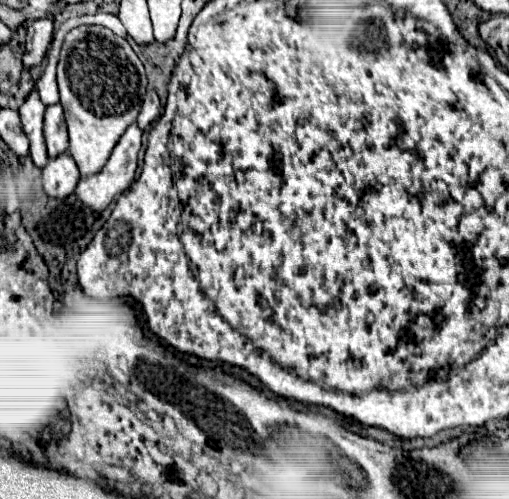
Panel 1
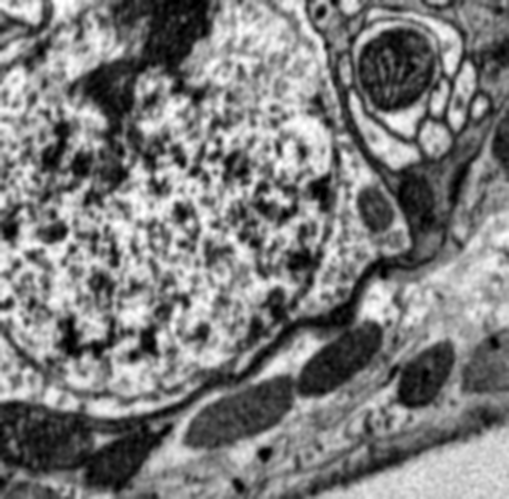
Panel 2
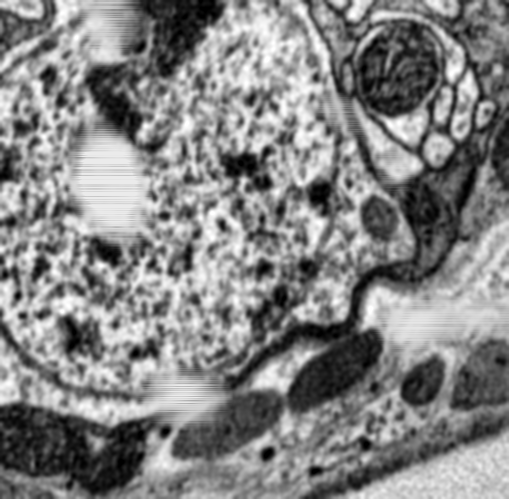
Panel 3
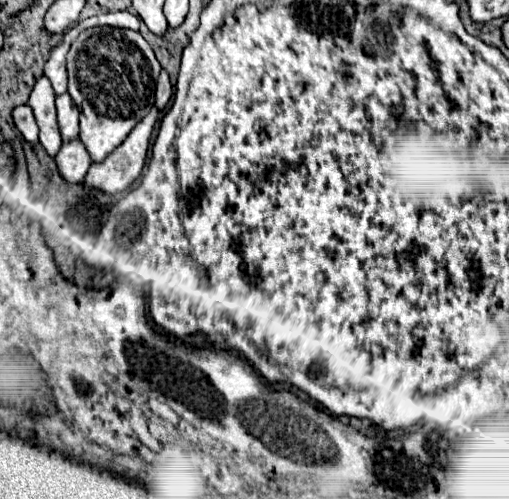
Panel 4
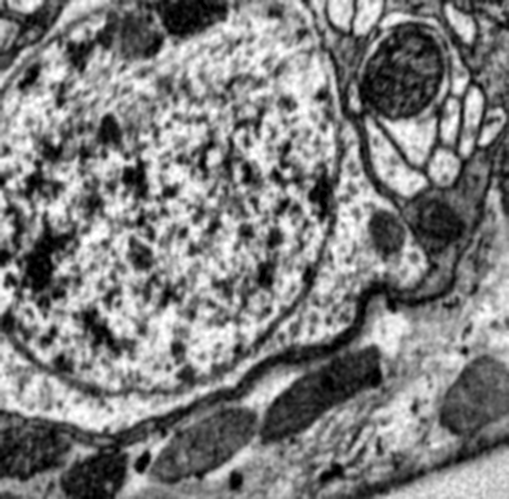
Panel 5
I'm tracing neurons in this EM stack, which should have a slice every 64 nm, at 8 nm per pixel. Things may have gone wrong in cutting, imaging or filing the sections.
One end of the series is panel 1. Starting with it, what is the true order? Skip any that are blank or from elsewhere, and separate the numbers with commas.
1, 5, 4, 3, 2

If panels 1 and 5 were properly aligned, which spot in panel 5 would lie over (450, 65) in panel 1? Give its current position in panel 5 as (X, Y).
(58, 65)

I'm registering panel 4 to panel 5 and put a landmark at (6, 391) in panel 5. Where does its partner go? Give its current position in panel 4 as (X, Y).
(507, 394)

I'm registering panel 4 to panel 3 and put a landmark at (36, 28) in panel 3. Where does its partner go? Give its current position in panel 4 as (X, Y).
(477, 31)

